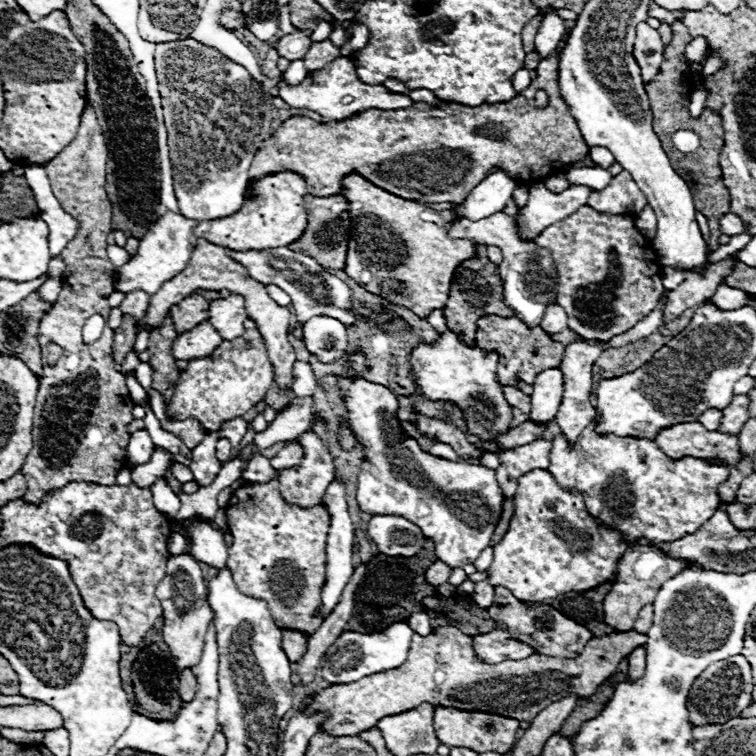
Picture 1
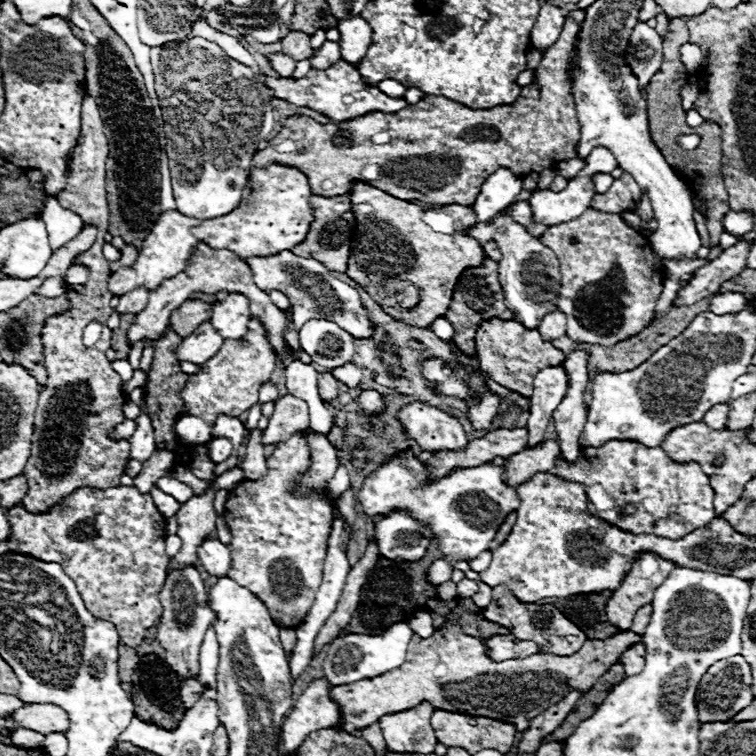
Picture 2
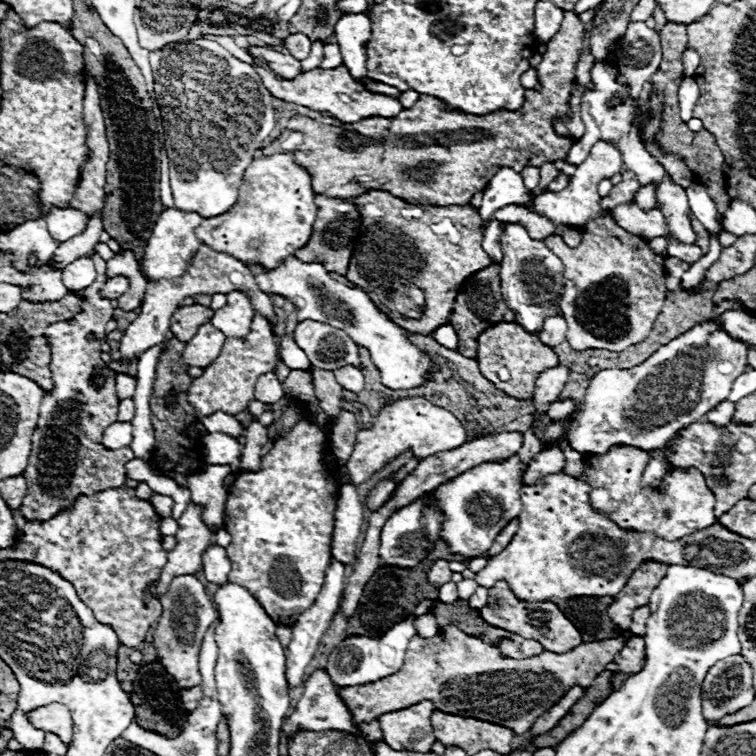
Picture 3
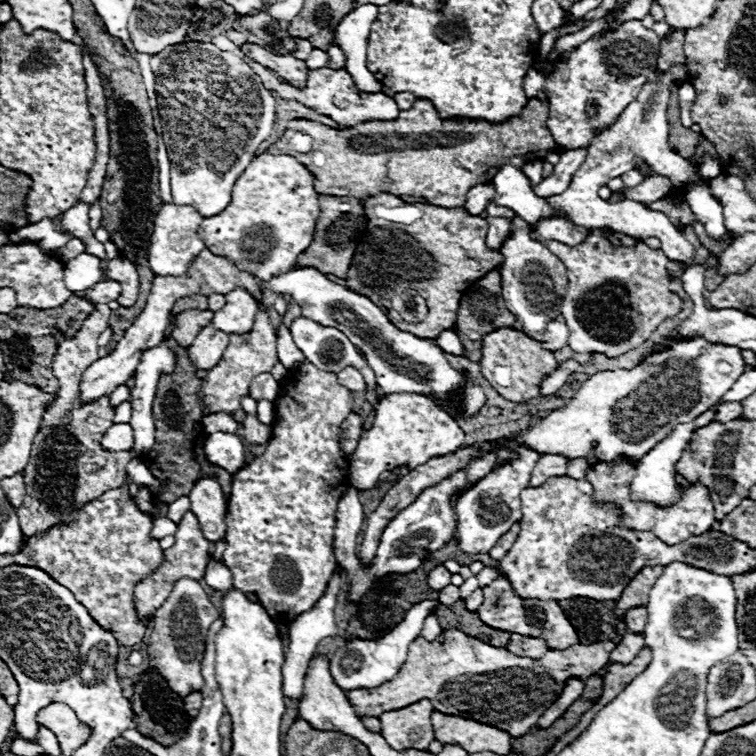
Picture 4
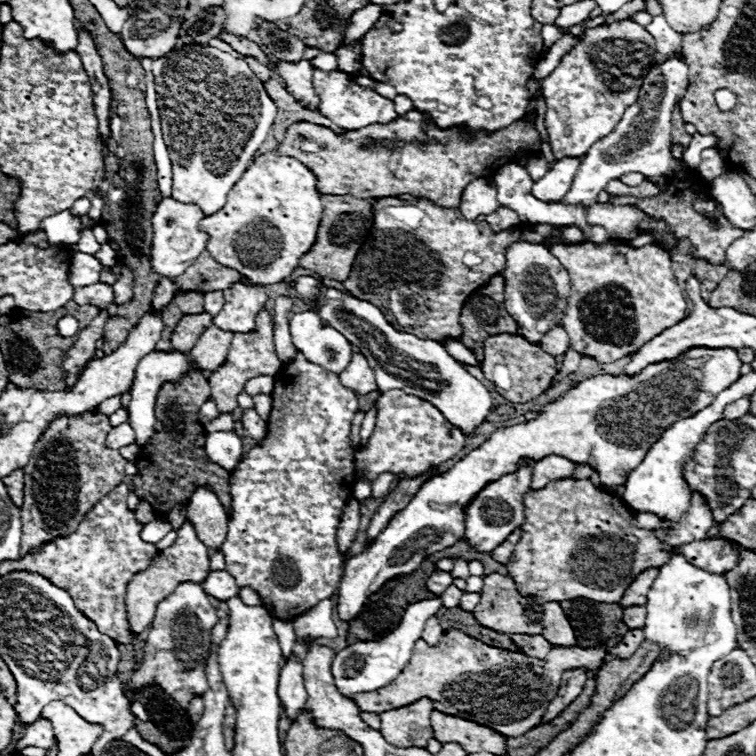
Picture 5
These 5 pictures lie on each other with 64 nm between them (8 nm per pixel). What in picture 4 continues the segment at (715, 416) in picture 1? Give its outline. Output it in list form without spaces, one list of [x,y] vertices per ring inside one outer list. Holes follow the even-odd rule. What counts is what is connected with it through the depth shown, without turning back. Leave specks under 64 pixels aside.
[[[720,404],[716,412],[716,422],[730,422],[742,414],[742,404]]]

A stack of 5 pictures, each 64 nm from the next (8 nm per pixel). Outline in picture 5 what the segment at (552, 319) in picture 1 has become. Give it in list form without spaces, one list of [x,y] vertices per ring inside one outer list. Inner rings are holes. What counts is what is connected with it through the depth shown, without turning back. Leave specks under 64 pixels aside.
[[[558,324],[546,336],[542,336],[540,346],[550,354],[560,356],[560,354],[564,354],[568,350],[568,332],[562,328],[562,324]]]

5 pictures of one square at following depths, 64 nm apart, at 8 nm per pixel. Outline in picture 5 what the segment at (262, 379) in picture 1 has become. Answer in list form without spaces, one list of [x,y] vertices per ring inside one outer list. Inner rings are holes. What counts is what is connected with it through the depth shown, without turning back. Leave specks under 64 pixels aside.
[[[262,310],[256,316],[256,328],[254,328],[254,332],[234,334],[232,344],[230,344],[230,350],[228,350],[228,356],[226,356],[226,362],[218,370],[214,370],[212,376],[208,378],[210,388],[212,388],[210,398],[216,402],[216,406],[218,406],[220,412],[232,412],[234,408],[238,408],[236,396],[240,392],[244,392],[244,384],[250,378],[254,378],[258,374],[272,376],[280,366],[282,364],[280,364],[280,360],[278,360],[278,356],[274,352],[274,326],[272,326],[272,316],[270,316],[270,312]]]

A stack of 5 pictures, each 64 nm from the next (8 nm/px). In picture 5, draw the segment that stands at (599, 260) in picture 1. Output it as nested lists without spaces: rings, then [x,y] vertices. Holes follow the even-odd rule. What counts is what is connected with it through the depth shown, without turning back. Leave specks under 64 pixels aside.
[[[608,240],[606,244],[602,246],[596,246],[594,242],[580,242],[580,244],[574,244],[574,246],[566,246],[566,244],[552,244],[550,246],[550,252],[554,252],[554,256],[558,256],[558,260],[562,262],[562,266],[568,270],[568,276],[570,276],[570,296],[568,296],[568,304],[566,304],[566,310],[564,310],[564,316],[562,316],[562,326],[566,328],[568,336],[570,336],[570,346],[578,352],[578,354],[584,354],[584,356],[592,356],[596,358],[598,362],[614,362],[618,358],[624,358],[626,354],[630,352],[636,352],[638,348],[642,348],[648,340],[652,340],[654,336],[658,336],[660,332],[664,332],[666,328],[678,324],[682,318],[686,318],[686,298],[672,274],[672,260],[668,256],[668,252],[664,248],[658,248],[658,246],[640,246],[640,248],[632,248],[628,246],[624,240]]]

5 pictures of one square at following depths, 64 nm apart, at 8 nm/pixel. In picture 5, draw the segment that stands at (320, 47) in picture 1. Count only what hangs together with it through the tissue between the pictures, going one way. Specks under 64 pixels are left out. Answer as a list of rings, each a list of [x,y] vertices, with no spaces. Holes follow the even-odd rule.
[[[340,46],[334,50],[334,56],[338,60],[338,70],[342,72],[348,72],[348,74],[354,74],[358,68],[362,68],[358,64],[358,56],[360,56],[360,50],[358,48],[348,48],[348,46]]]

